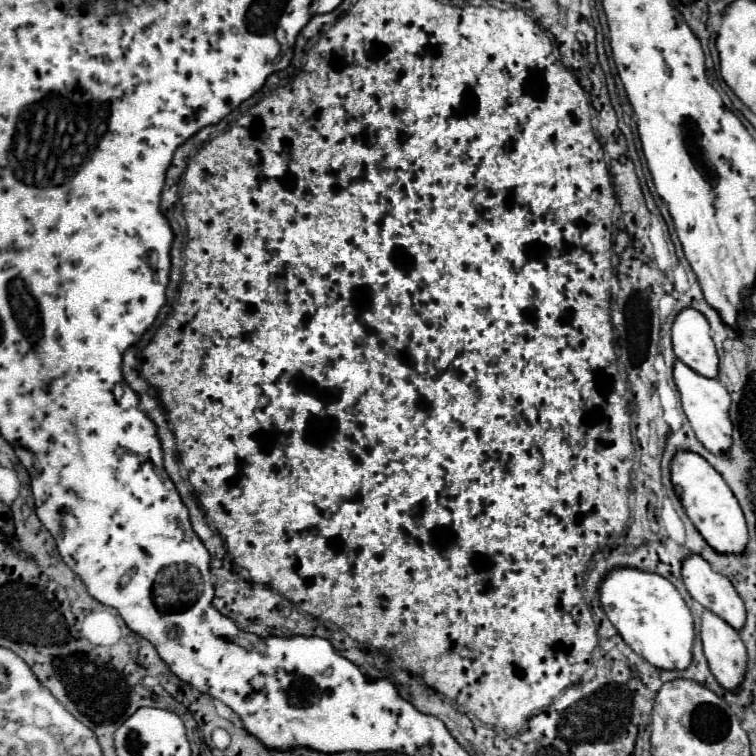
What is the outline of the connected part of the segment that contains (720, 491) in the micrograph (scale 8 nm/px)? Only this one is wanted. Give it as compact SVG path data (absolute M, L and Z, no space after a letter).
M677 452L671 460L671 482L687 516L709 542L709 546L721 554L739 554L739 550L743 550L747 544L747 524L741 506L731 488L725 484L723 476L703 456L695 452Z

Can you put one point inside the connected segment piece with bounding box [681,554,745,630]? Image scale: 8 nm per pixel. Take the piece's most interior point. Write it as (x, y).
(715, 592)

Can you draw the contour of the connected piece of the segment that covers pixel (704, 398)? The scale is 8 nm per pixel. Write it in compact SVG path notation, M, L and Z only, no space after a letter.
M675 360L675 368L673 368L673 378L677 384L677 390L681 394L681 402L683 402L683 410L695 430L695 436L699 438L699 442L711 450L713 454L723 454L729 450L731 446L731 420L727 416L729 412L729 404L731 398L725 390L725 386L717 380L717 378L707 378L701 376L699 372L691 370L687 364L683 364L681 360Z

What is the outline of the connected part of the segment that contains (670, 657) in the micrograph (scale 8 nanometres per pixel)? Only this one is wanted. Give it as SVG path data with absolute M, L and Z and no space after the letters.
M613 568L599 584L601 606L621 638L659 670L685 670L691 664L695 638L691 612L677 588L655 572L639 568Z

